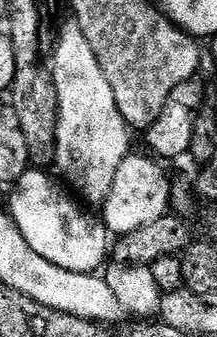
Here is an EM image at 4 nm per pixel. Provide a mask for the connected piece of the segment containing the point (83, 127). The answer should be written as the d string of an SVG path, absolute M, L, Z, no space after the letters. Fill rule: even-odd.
M71 22L61 29L56 56L50 61L60 106L54 163L68 178L67 186L89 208L99 208L108 200L114 177L130 153L131 147L128 146L132 139L128 136L128 122L114 101L114 89L110 89L110 81L106 81L106 73L102 73L102 65L98 65L98 57L94 49L90 49L90 41L86 41L79 22Z

